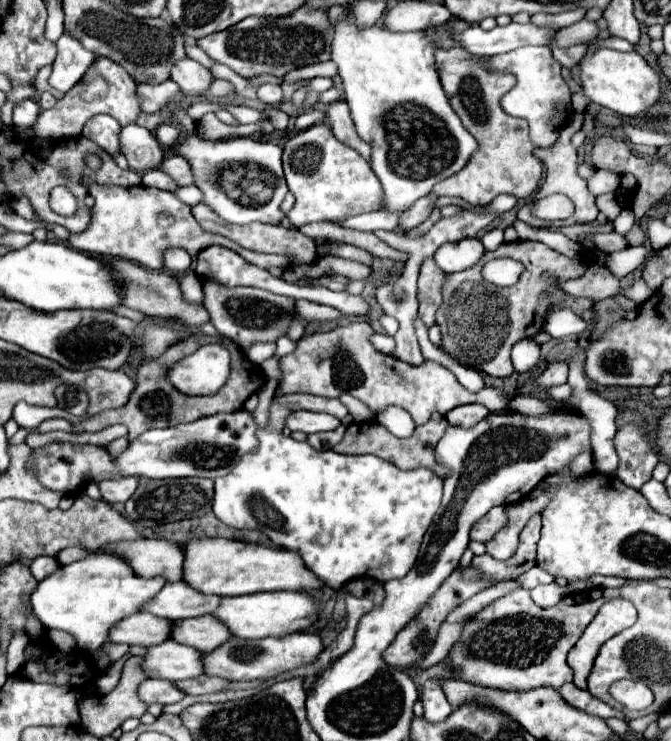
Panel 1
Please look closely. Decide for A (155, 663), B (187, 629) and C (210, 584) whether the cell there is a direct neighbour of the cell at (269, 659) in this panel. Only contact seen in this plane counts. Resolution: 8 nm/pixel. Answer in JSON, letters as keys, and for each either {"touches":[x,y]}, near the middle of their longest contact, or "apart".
{"A":{"touches":[204,664]},"B":{"touches":[219,646]},"C":"apart"}

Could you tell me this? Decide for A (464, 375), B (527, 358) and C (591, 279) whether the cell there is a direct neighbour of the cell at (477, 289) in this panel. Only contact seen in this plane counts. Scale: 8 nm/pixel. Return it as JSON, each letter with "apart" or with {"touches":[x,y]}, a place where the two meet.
{"A":{"touches":[466,365]},"B":{"touches":[511,350]},"C":{"touches":[572,279]}}

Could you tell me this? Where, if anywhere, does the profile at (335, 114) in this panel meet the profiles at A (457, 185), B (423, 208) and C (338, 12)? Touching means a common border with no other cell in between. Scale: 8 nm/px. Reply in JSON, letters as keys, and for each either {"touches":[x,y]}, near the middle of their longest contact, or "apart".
{"A":"apart","B":"apart","C":{"touches":[357,130]}}

